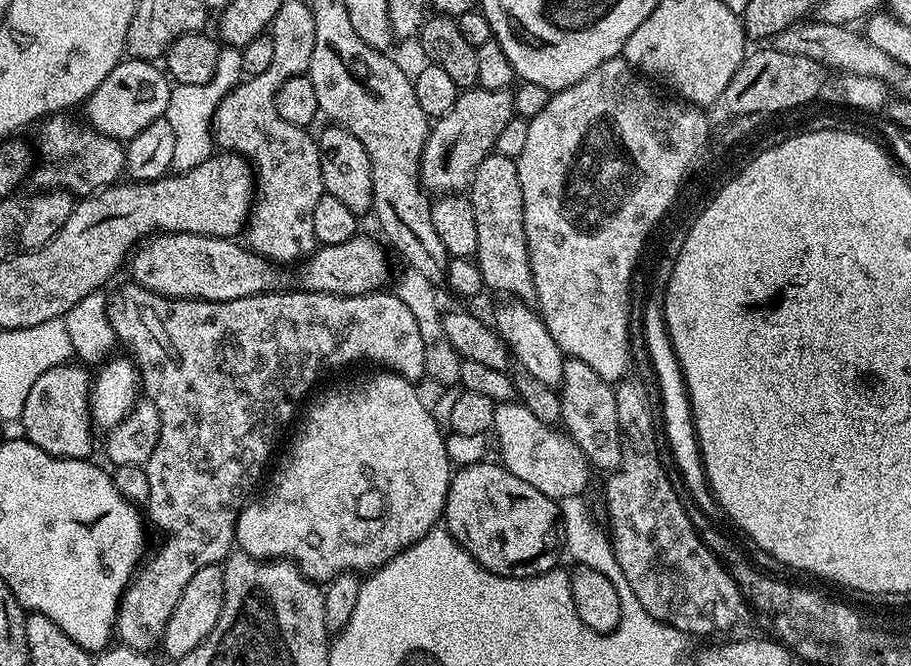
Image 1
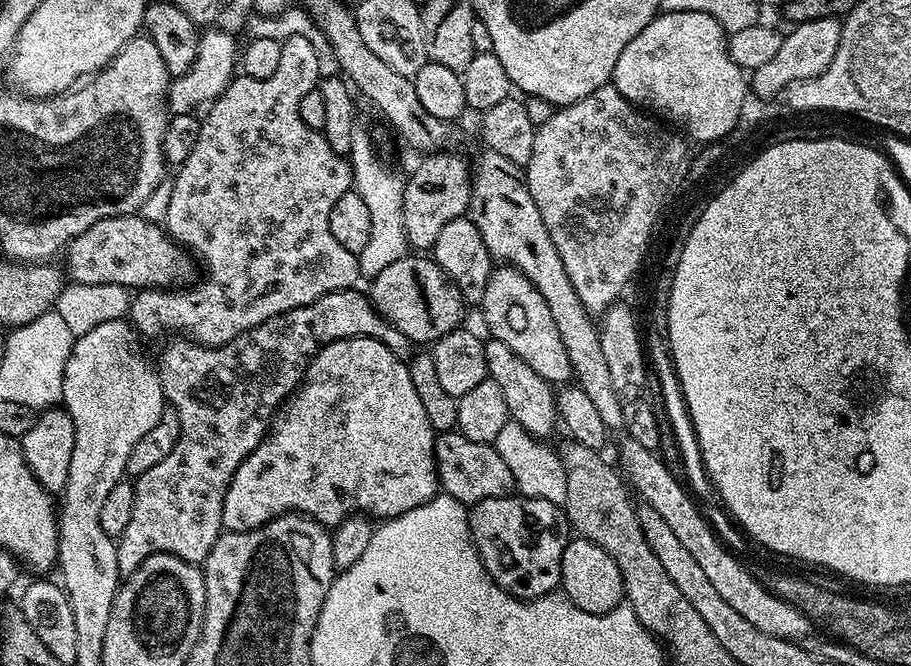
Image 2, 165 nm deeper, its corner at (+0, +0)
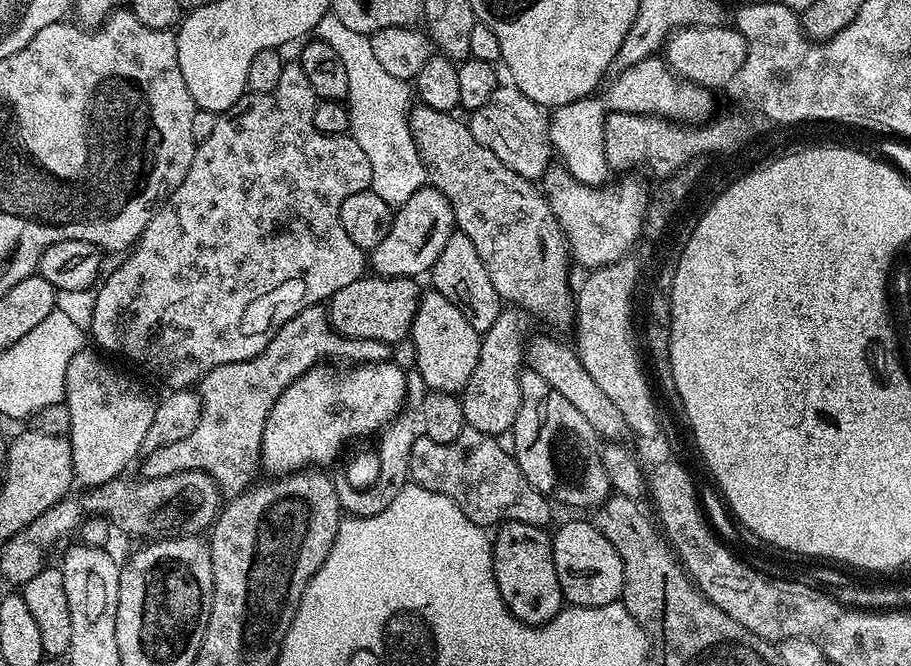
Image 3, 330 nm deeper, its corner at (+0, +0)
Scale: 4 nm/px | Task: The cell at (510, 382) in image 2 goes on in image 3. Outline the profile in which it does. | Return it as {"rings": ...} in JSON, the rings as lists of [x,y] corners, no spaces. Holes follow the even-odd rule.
{"rings":[[[525,367],[521,371],[520,389],[522,402],[511,430],[514,434],[513,456],[516,457],[522,474],[526,474],[530,486],[534,486],[557,505],[560,503],[568,508],[589,510],[599,508],[608,499],[612,487],[608,481],[606,466],[602,466],[602,441],[594,426],[590,426],[590,422],[586,422],[586,418],[582,418],[582,414],[578,414],[578,410],[574,410],[574,406],[570,406],[570,402],[566,402],[566,398],[562,398],[562,394],[558,394],[558,390],[554,390],[554,386],[550,386],[550,382],[546,382],[546,378],[542,378],[542,374],[538,374],[533,368]]]}

